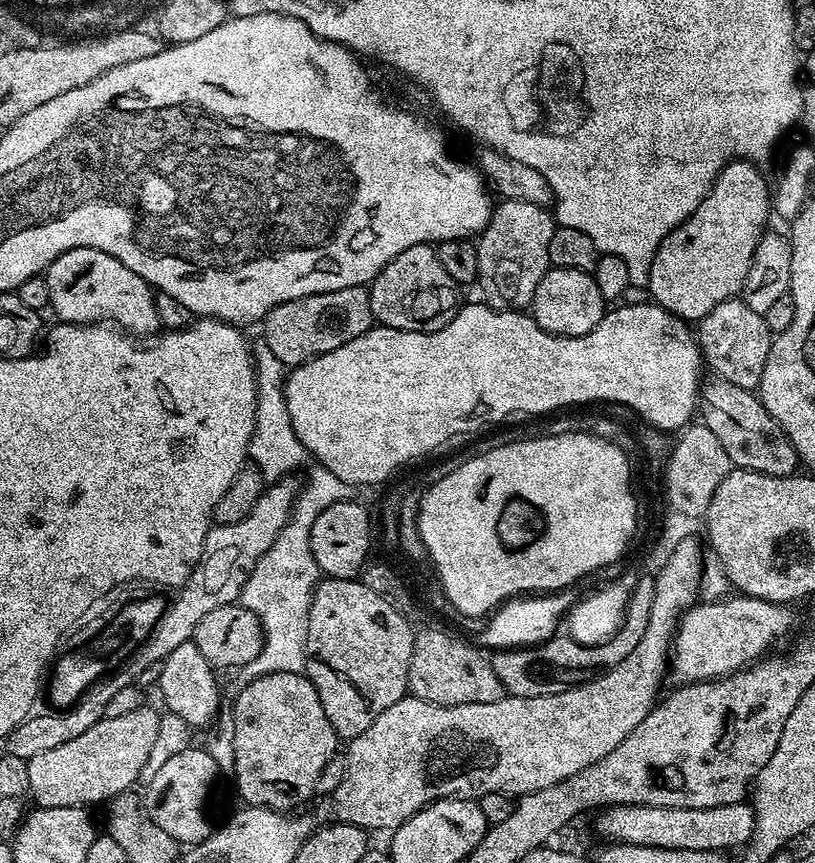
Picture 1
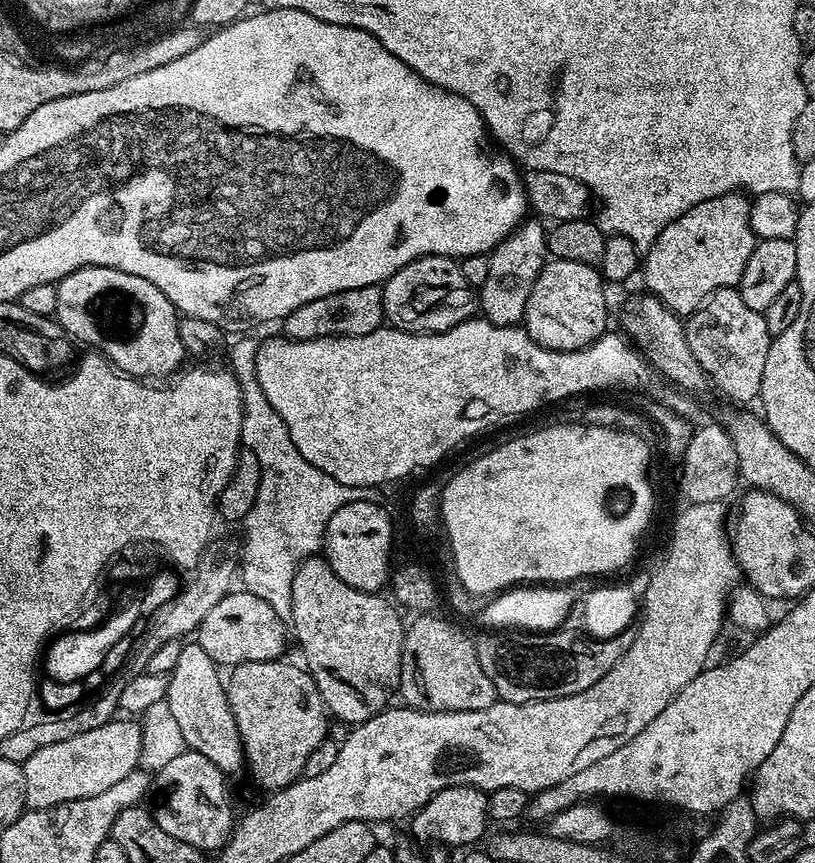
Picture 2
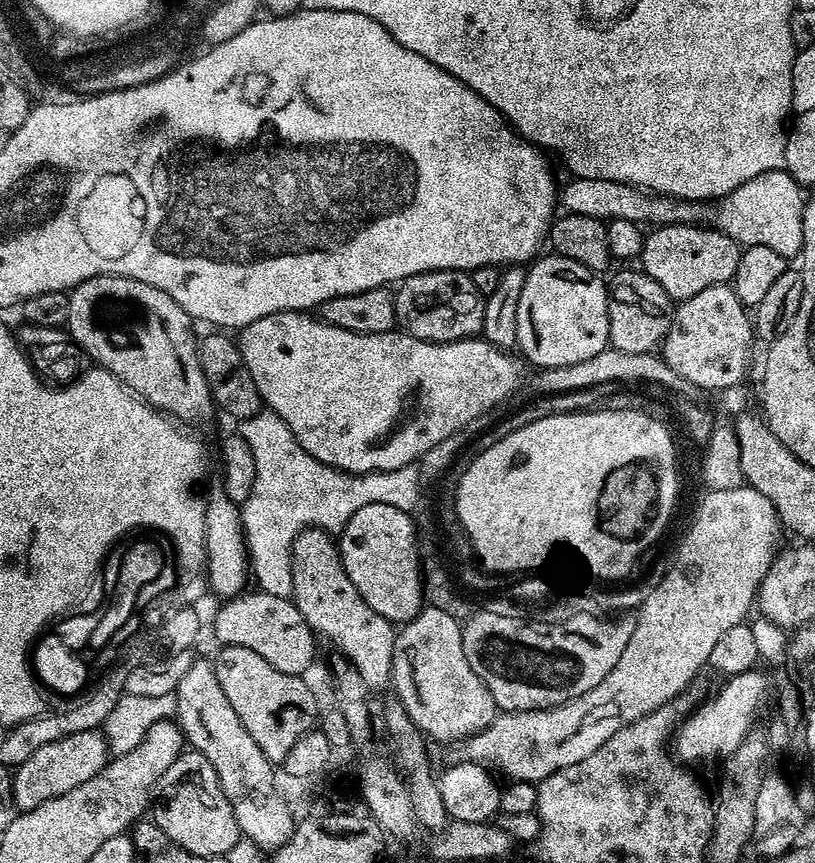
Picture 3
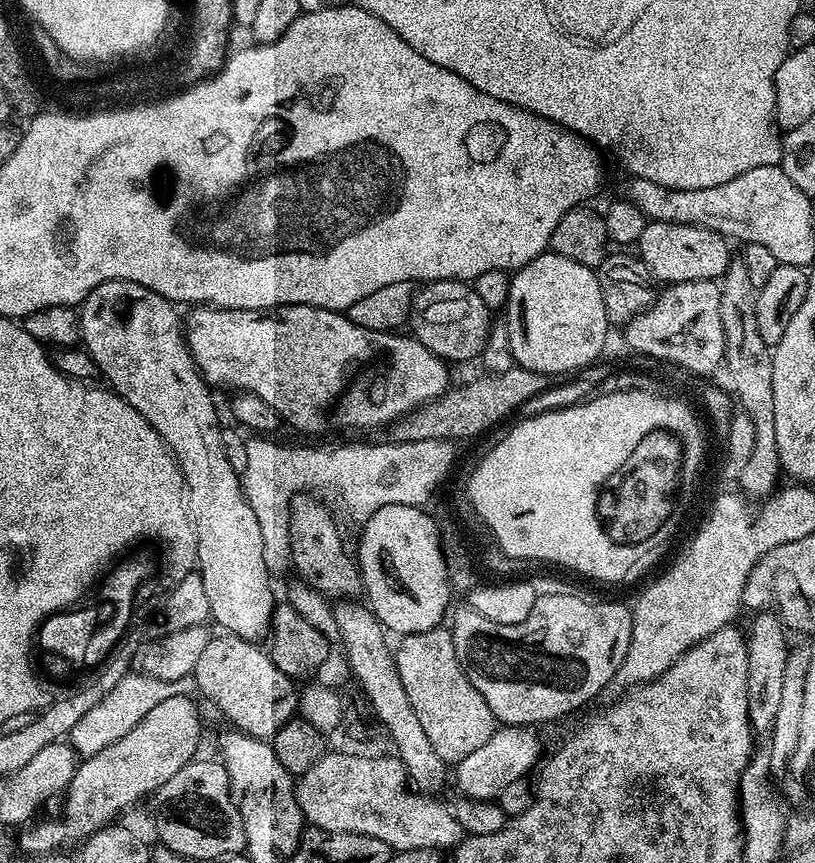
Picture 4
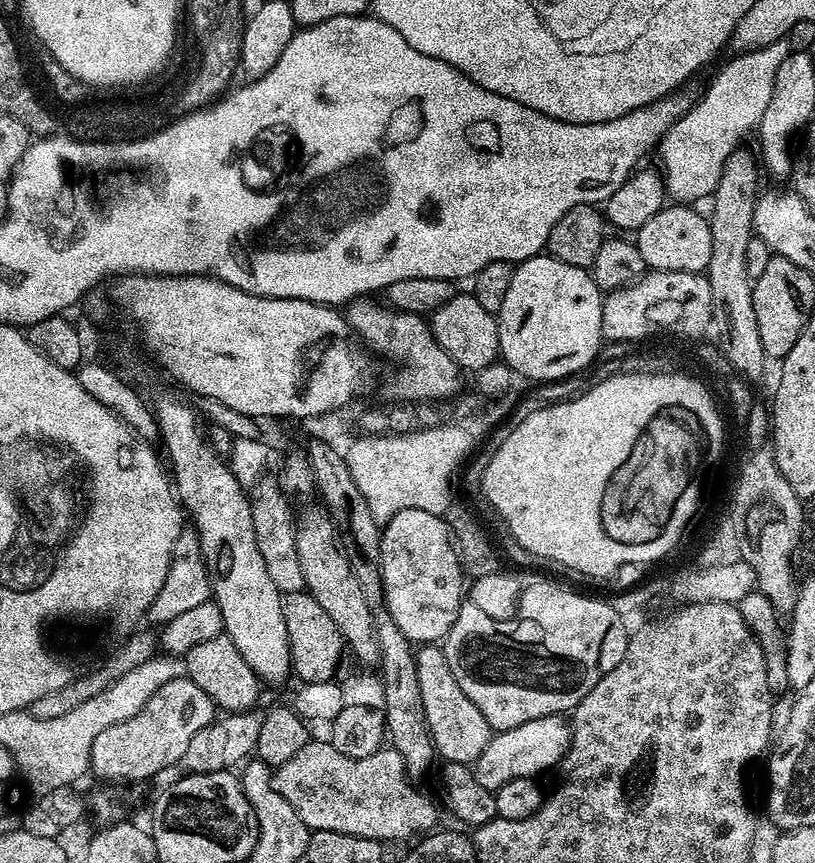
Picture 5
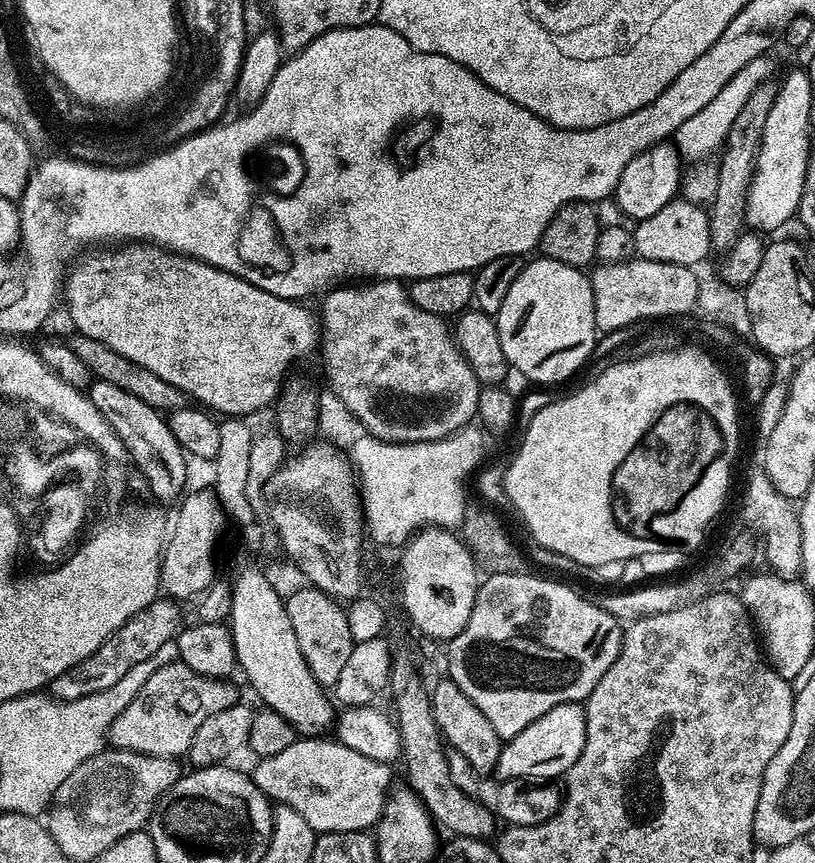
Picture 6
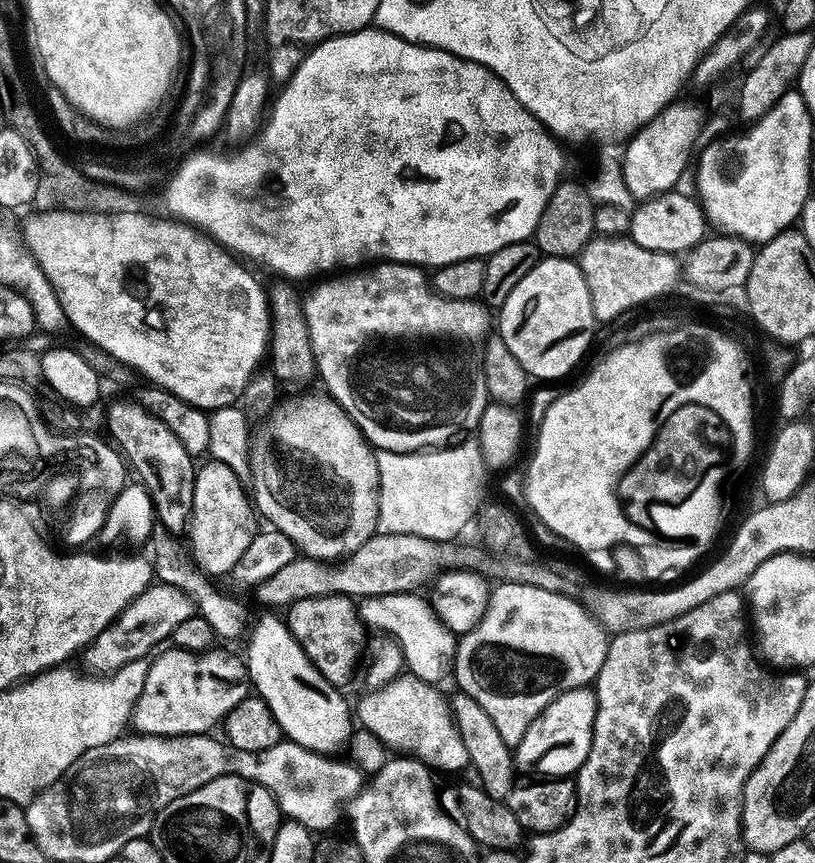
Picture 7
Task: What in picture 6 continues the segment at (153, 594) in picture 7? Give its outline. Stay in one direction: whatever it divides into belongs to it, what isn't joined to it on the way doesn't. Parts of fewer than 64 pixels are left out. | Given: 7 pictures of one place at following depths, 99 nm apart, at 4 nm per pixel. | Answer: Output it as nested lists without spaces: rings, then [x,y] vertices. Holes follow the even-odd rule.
[[[157,598],[146,610],[134,614],[130,622],[123,624],[103,646],[90,658],[78,662],[66,674],[54,678],[48,683],[47,691],[54,700],[77,700],[86,698],[90,694],[98,694],[102,690],[110,690],[114,682],[122,682],[122,677],[134,666],[147,660],[156,660],[159,652],[163,650],[164,643],[171,641],[181,627],[180,612],[177,601],[171,598]]]

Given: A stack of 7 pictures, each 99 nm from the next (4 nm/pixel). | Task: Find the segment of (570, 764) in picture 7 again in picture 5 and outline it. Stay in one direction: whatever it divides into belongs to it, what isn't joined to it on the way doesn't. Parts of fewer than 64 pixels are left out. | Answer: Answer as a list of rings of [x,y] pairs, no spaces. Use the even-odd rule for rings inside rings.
[[[563,715],[534,718],[534,722],[522,722],[522,726],[514,726],[505,732],[496,732],[492,740],[482,750],[474,765],[476,780],[482,787],[495,790],[506,786],[506,782],[514,782],[514,778],[539,777],[539,772],[547,768],[555,769],[568,753],[568,744],[572,741],[572,730],[569,721]]]

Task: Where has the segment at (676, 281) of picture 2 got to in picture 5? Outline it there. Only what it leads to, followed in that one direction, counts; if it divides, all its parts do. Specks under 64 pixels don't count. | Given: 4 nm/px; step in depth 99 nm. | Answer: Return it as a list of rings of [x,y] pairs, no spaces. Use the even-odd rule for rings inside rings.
[[[679,202],[665,206],[641,228],[635,229],[634,243],[642,254],[645,269],[654,272],[703,273],[710,262],[710,220],[707,215],[695,212],[695,207]]]

